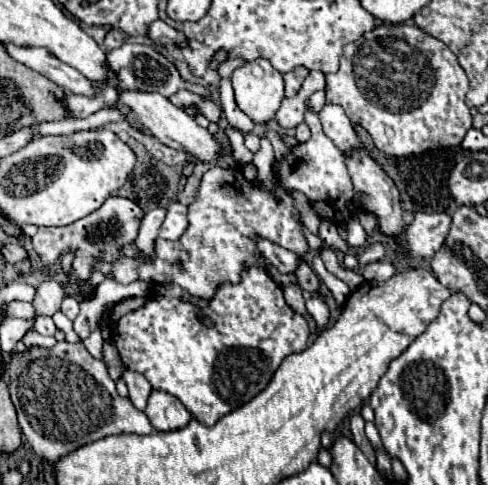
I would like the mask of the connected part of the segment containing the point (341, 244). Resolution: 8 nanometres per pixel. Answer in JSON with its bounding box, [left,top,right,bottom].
[319,219,349,253]

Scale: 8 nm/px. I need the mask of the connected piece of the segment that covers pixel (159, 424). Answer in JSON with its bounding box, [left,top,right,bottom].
[143,391,191,431]

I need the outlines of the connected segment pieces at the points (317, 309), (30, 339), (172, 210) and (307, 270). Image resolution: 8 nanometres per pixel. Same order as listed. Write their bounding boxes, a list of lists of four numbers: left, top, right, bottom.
[[307,299,329,331],[23,330,57,347],[159,201,187,239],[295,263,321,293]]

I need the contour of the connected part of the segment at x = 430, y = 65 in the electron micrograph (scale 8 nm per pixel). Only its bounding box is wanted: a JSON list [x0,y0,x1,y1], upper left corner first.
[327,23,471,157]

